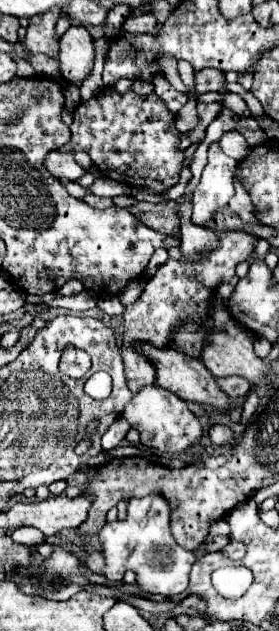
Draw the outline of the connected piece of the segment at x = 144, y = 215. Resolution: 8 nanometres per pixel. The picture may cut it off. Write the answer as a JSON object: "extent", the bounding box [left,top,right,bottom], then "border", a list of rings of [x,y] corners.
{"extent":[113,196,179,234],"border":[[[115,196],[113,204],[117,208],[129,210],[139,222],[143,222],[147,228],[161,232],[161,234],[175,234],[179,226],[179,216],[175,214],[173,206],[175,202],[159,202],[159,204],[149,204],[149,202],[137,202],[131,196]]]}

